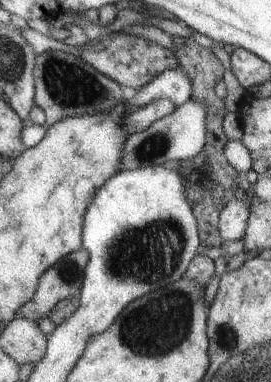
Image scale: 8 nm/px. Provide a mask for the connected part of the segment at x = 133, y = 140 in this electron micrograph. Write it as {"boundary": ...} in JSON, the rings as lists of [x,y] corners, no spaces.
{"boundary":[[[189,99],[178,106],[171,114],[153,121],[145,130],[129,134],[125,144],[125,154],[122,156],[122,166],[119,171],[128,171],[148,166],[162,165],[169,160],[184,161],[194,157],[206,144],[208,132],[206,109],[201,101]]]}

